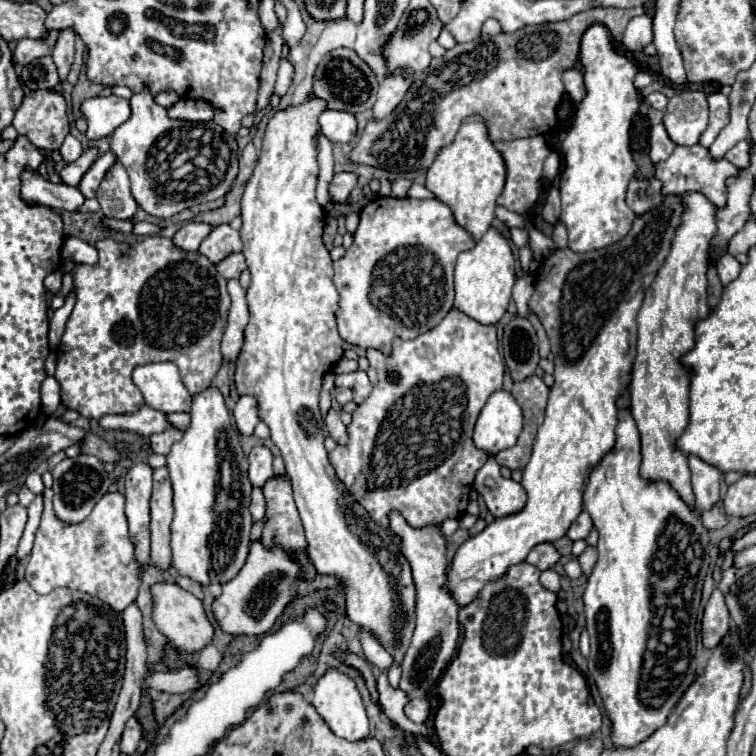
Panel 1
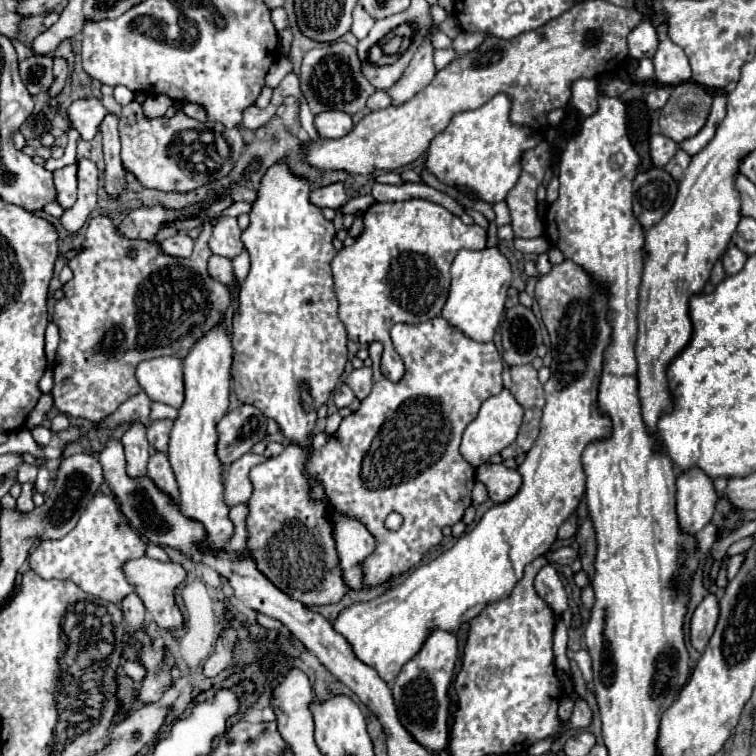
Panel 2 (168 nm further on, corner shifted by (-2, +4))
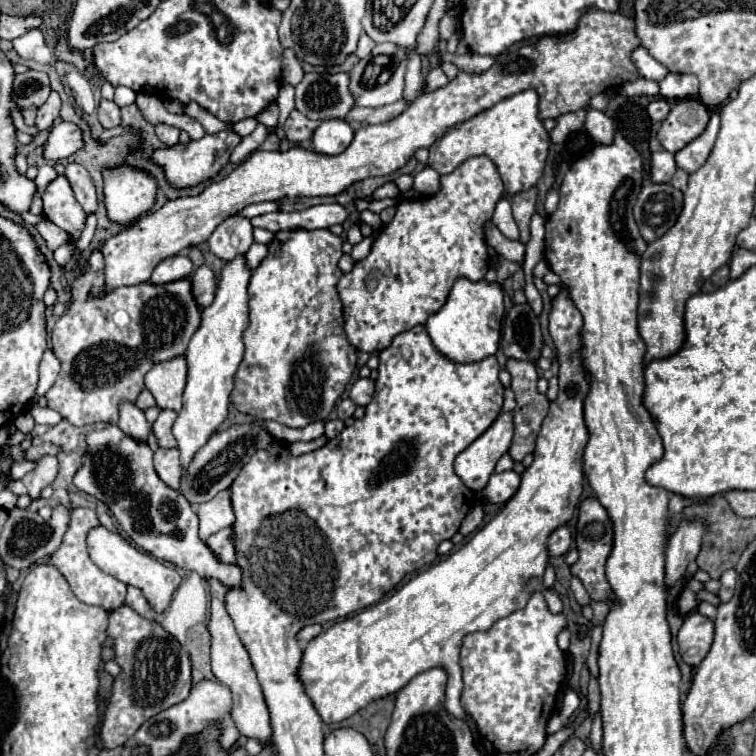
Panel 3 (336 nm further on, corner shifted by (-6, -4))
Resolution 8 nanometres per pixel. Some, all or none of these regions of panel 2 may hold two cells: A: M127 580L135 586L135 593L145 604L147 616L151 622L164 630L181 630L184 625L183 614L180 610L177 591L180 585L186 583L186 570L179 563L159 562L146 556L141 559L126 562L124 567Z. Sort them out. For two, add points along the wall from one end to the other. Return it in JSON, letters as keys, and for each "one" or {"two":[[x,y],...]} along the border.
{"A":"one"}

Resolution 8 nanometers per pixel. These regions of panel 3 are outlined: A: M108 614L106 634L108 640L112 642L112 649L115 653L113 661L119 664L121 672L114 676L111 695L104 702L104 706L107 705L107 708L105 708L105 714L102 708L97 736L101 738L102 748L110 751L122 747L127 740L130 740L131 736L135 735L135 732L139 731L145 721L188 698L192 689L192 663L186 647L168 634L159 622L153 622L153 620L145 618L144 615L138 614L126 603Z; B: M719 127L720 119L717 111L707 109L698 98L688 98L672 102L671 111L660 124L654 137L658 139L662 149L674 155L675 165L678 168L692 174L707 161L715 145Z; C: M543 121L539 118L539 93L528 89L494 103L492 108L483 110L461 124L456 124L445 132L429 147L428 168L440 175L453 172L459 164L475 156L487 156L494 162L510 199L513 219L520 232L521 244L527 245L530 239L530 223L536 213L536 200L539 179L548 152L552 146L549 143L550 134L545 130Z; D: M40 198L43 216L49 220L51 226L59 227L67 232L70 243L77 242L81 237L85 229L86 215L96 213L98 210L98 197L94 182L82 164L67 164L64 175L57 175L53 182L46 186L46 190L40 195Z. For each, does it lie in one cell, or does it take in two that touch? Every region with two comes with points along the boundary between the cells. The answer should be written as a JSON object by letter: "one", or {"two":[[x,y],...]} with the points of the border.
{"A":"one","B":{"two":[[712,111],[709,114],[704,129],[673,154]]},"C":{"two":[[535,187],[519,191],[508,197]]},"D":{"two":[[64,175],[74,198],[86,214]]}}

